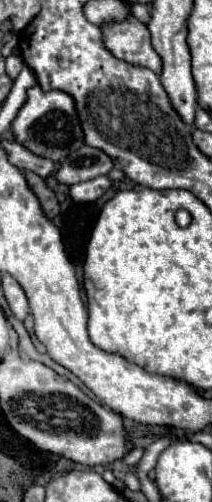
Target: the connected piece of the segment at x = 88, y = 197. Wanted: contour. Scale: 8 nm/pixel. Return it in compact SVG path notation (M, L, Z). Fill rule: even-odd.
M94 177L86 183L76 183L70 187L70 197L78 203L92 203L98 197L102 197L102 193L110 187L110 179L108 177Z

